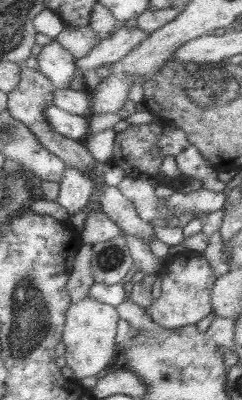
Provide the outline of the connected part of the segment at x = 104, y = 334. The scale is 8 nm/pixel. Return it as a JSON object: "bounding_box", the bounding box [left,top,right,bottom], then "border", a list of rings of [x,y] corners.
{"bounding_box":[62,297,120,379],"border":[[[85,297],[71,303],[65,311],[65,324],[62,341],[65,344],[66,371],[75,379],[89,378],[100,373],[107,364],[113,362],[113,353],[117,344],[117,322],[120,316],[114,306],[93,298]]]}

